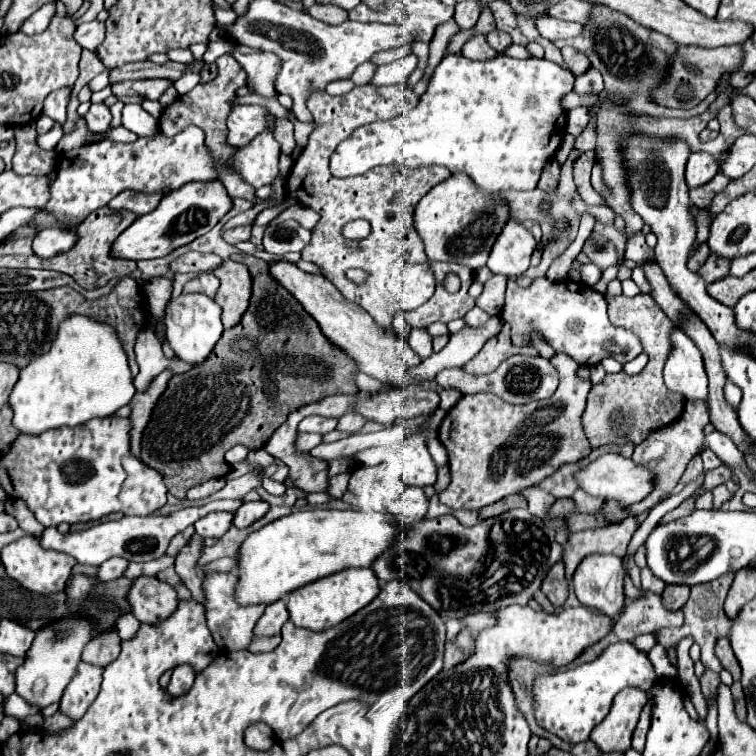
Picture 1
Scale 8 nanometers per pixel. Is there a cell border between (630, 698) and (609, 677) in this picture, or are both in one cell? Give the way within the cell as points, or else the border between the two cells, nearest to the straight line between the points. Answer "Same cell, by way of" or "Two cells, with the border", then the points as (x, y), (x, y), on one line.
Two cells, with the border (590, 740), (590, 734), (593, 732), (593, 729), (607, 717), (613, 704), (613, 699), (622, 690), (638, 687), (638, 690), (649, 693)

